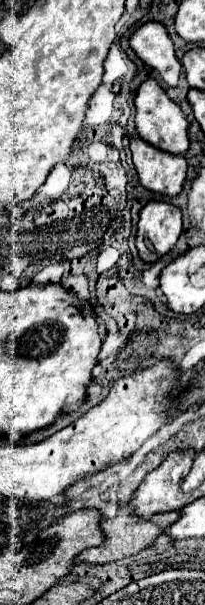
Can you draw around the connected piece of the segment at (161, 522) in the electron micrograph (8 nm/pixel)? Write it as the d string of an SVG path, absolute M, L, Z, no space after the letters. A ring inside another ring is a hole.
M170 511L170 513L158 513L150 521L138 517L138 515L118 515L114 519L102 519L102 531L106 533L106 541L100 547L90 547L78 555L80 561L88 563L112 563L130 555L136 555L138 551L150 547L158 535L162 535L174 521L178 521L180 511Z

